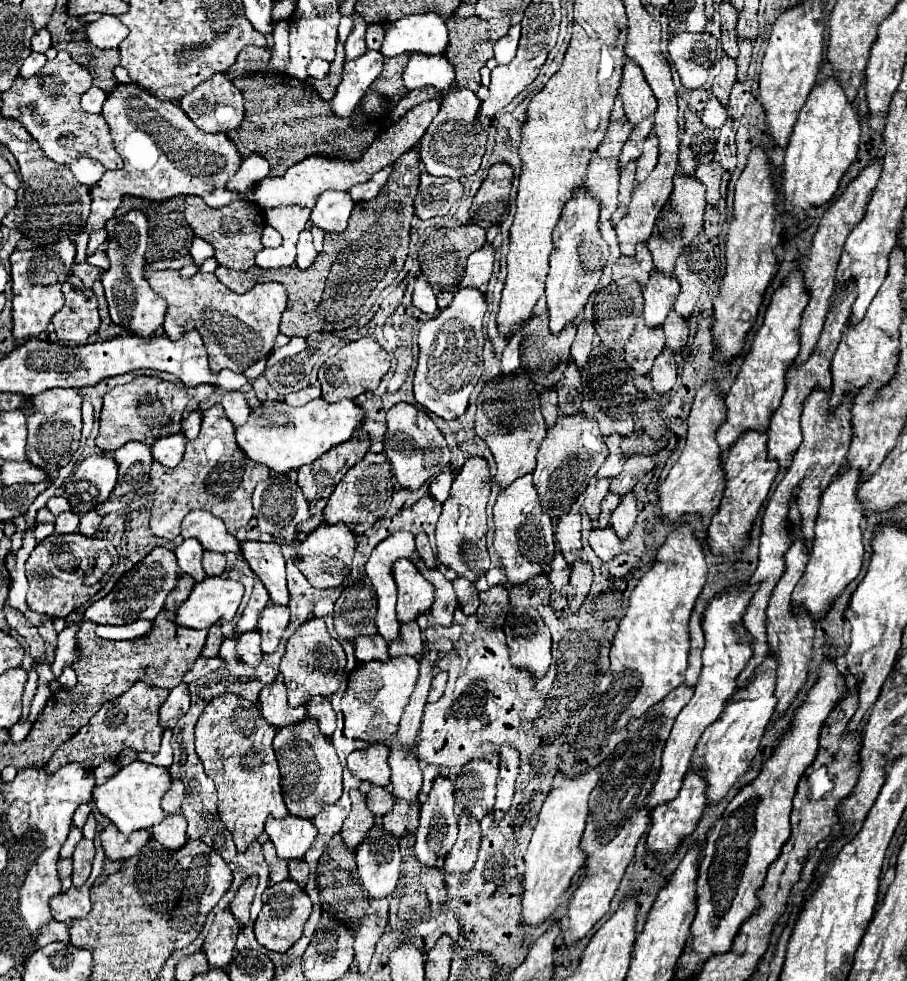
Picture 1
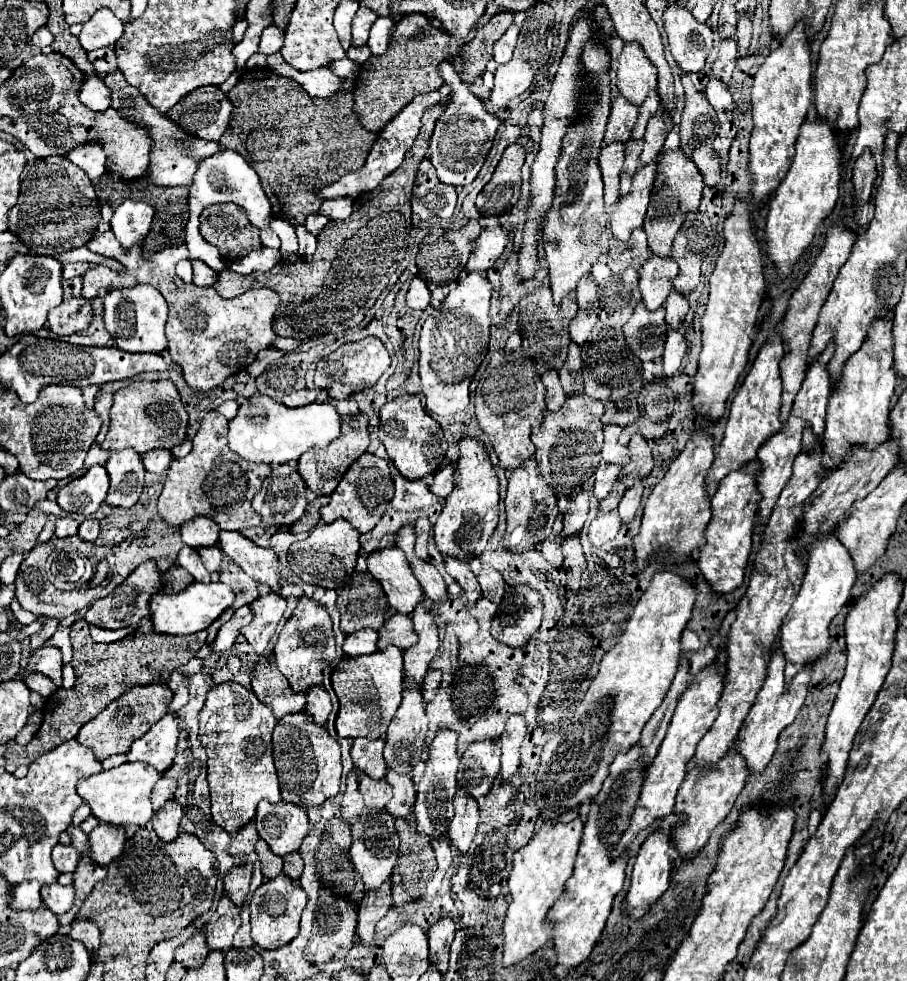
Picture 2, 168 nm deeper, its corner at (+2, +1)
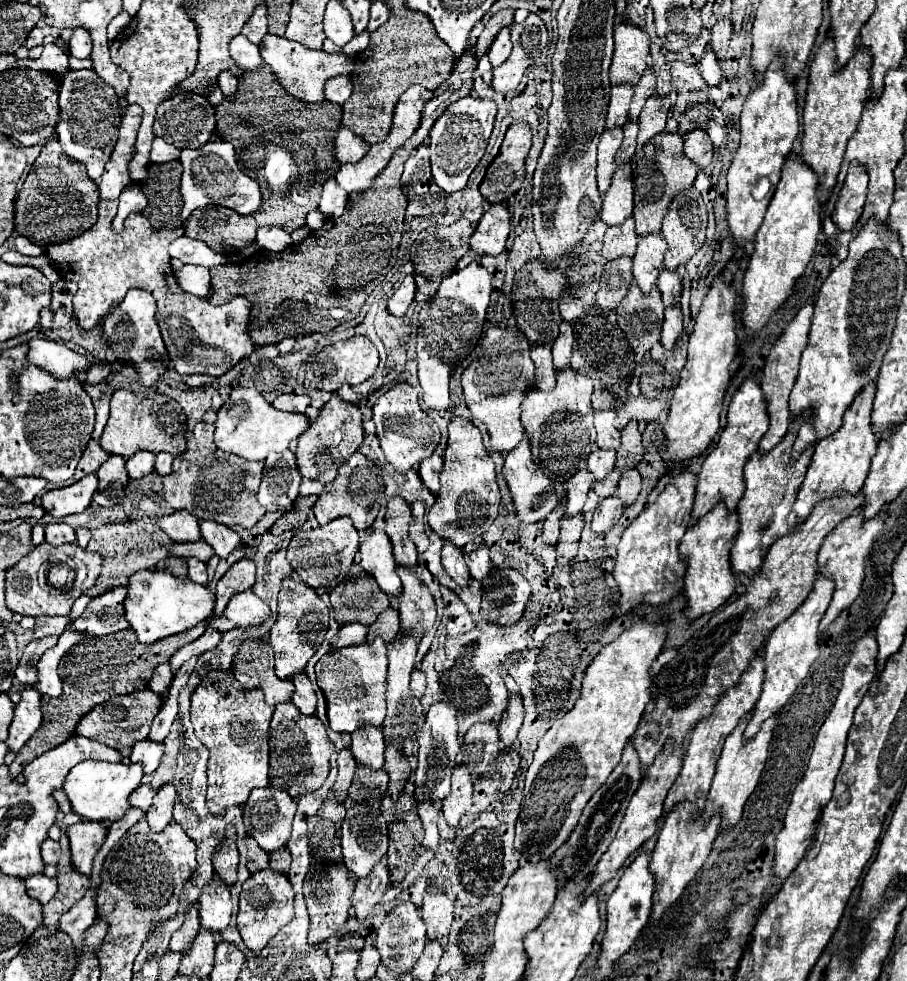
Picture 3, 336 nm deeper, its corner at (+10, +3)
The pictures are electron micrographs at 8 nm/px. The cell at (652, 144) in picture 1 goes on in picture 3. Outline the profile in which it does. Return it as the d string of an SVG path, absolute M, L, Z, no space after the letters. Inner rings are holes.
M650 96L646 100L644 110L640 112L640 130L638 130L638 144L646 144L652 136L662 132L666 128L666 120L670 112L670 98L654 98Z

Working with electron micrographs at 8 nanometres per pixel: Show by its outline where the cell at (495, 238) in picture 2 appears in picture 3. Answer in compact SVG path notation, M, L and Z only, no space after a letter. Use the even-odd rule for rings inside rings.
M492 204L480 218L472 238L470 248L480 254L498 256L504 250L506 238L510 234L510 212L506 204Z

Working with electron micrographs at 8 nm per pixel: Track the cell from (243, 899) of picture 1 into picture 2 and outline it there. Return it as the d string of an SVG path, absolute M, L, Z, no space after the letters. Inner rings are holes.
M242 864L232 868L226 878L224 878L224 888L228 892L228 898L236 904L242 906L246 902L248 896L248 886L250 886L250 878L252 878L252 868L250 864Z

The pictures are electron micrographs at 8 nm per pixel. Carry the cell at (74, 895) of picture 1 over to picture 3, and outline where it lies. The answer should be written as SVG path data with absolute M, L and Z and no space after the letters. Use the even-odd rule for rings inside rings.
M34 874L34 876L28 876L24 880L24 886L26 886L26 892L28 896L32 896L34 900L38 900L40 904L48 904L50 898L56 894L58 886L56 886L56 880L44 876L44 874Z

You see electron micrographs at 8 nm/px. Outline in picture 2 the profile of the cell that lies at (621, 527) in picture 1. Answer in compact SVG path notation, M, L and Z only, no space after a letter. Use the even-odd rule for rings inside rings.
M636 482L636 484L634 484L632 488L628 488L626 494L622 496L620 506L618 506L618 514L620 514L620 518L622 518L622 524L628 524L628 522L634 518L638 506L640 506L642 492L644 492L644 482Z

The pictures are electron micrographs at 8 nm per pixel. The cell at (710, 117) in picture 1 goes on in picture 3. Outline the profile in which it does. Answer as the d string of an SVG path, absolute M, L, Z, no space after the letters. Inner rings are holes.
M706 46L704 54L702 54L702 60L700 60L700 74L702 74L702 78L704 78L710 86L718 86L720 80L722 80L722 70L720 70L718 58L716 58L716 54L712 52L710 46Z

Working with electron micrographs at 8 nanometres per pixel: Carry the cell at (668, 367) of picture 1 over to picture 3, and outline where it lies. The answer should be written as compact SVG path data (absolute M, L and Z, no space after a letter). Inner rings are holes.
M670 306L666 308L664 314L664 326L662 326L662 344L666 350L672 350L674 342L682 334L682 310L680 306Z

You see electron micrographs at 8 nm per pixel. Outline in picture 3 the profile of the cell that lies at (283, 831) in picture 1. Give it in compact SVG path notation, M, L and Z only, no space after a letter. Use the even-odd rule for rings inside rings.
M272 786L254 788L248 802L242 806L242 812L246 834L266 852L282 848L288 842L296 814L296 802L288 792Z

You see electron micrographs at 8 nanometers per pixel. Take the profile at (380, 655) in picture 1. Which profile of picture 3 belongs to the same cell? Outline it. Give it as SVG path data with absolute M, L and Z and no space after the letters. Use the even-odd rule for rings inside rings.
M352 622L352 624L344 624L340 626L338 634L330 640L330 644L334 648L344 648L344 646L356 646L356 644L364 644L366 642L366 626Z

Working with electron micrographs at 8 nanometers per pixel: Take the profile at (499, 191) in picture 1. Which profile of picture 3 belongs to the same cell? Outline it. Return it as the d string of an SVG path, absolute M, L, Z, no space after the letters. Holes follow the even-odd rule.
M516 120L500 146L500 154L488 166L486 176L480 184L482 196L490 202L506 202L516 194L526 176L526 156L532 146L532 130L526 120Z

